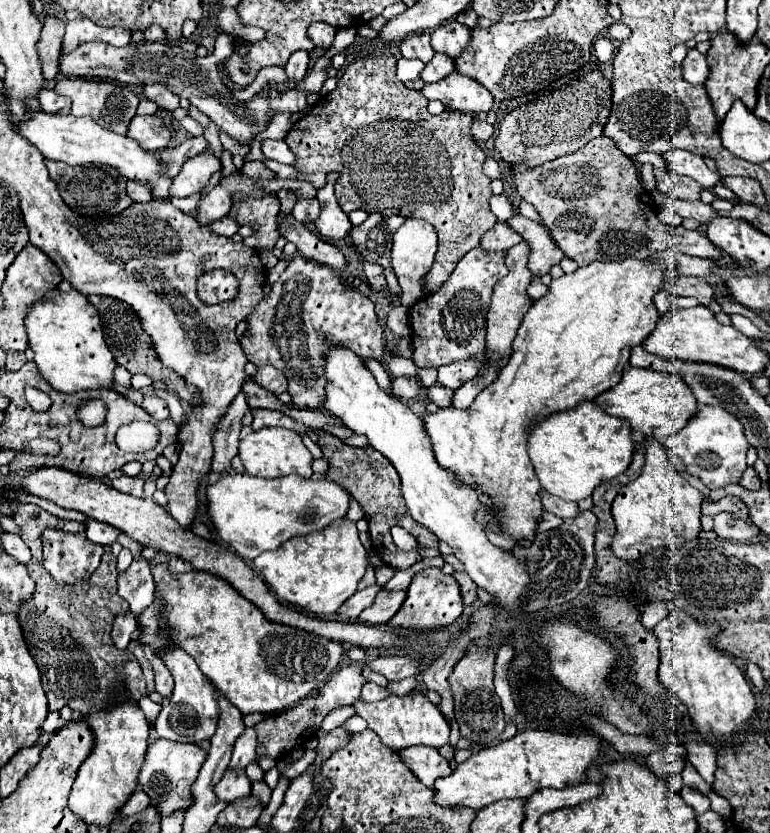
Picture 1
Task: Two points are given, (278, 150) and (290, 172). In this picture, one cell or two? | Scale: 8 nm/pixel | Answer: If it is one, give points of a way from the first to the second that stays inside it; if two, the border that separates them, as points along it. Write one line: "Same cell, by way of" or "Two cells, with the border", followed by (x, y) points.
Two cells, with the border (267, 159), (275, 160), (279, 163), (287, 165), (292, 164)

